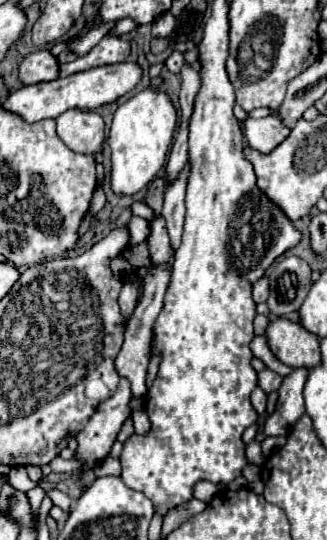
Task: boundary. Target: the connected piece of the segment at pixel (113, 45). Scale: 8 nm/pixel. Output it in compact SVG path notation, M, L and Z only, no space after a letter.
M105 35L101 39L101 43L95 45L85 57L79 57L67 65L61 65L61 77L69 77L73 73L87 71L87 69L101 67L101 65L123 63L123 61L127 61L129 51L131 51L131 47L129 47L127 39L115 37L115 35Z

